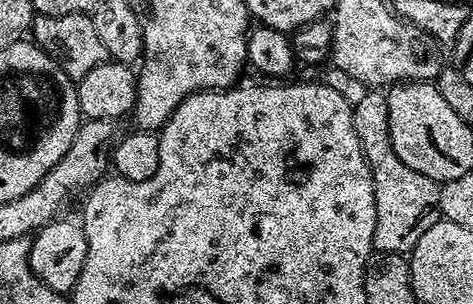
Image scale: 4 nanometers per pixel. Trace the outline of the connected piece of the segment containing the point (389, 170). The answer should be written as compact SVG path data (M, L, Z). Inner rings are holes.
M369 89L361 100L353 103L353 124L361 142L365 160L369 162L375 189L374 252L412 252L414 245L441 218L439 209L439 184L423 173L415 173L411 165L403 165L391 145L389 110L385 95L380 90Z

